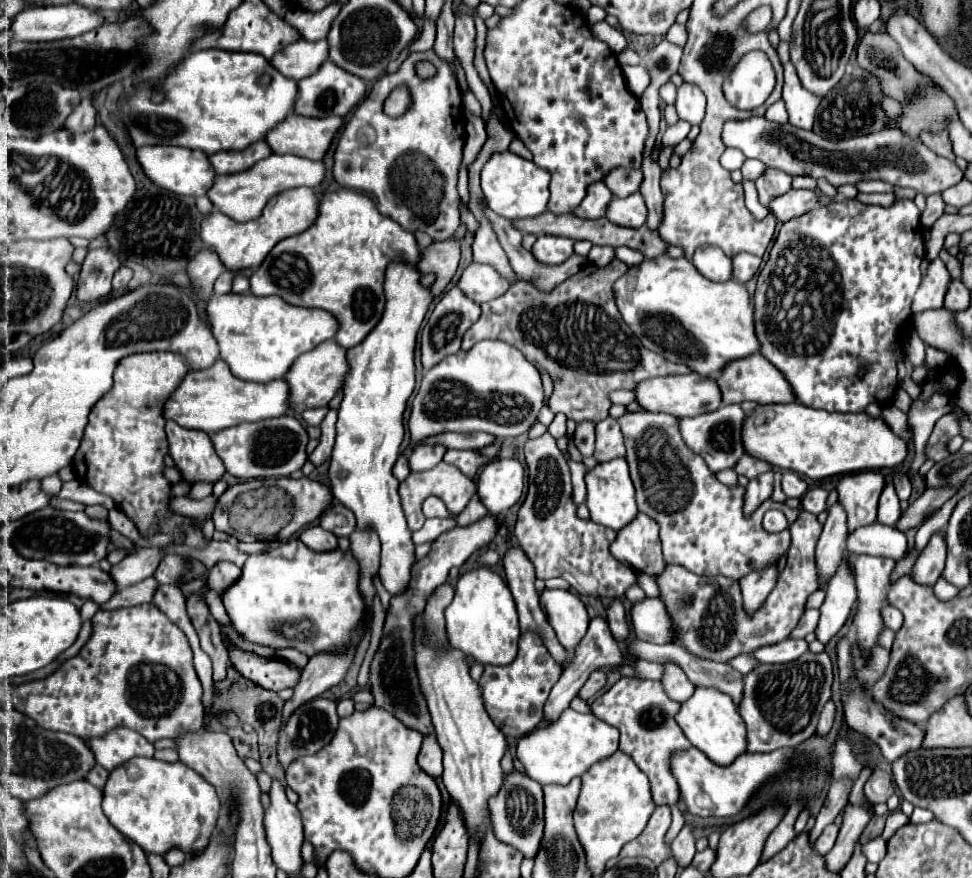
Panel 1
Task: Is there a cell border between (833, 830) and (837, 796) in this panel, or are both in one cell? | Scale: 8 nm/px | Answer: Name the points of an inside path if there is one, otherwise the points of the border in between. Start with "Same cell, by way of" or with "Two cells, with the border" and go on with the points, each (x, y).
Two cells, with the border (813, 849), (815, 847), (815, 842), (819, 839), (819, 836), (823, 835), (823, 832), (827, 829), (827, 826), (834, 824)

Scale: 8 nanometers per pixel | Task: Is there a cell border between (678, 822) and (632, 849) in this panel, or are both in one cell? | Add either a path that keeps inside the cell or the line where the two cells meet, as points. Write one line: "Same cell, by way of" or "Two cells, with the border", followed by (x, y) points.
Two cells, with the border (669, 805), (669, 807), (671, 808), (672, 823), (666, 833), (666, 836), (664, 837), (664, 841), (666, 842), (666, 845), (669, 848)

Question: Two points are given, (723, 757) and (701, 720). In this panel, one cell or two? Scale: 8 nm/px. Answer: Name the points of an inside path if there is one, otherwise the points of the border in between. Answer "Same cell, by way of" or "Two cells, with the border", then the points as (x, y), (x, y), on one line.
Same cell, by way of (711, 739)

